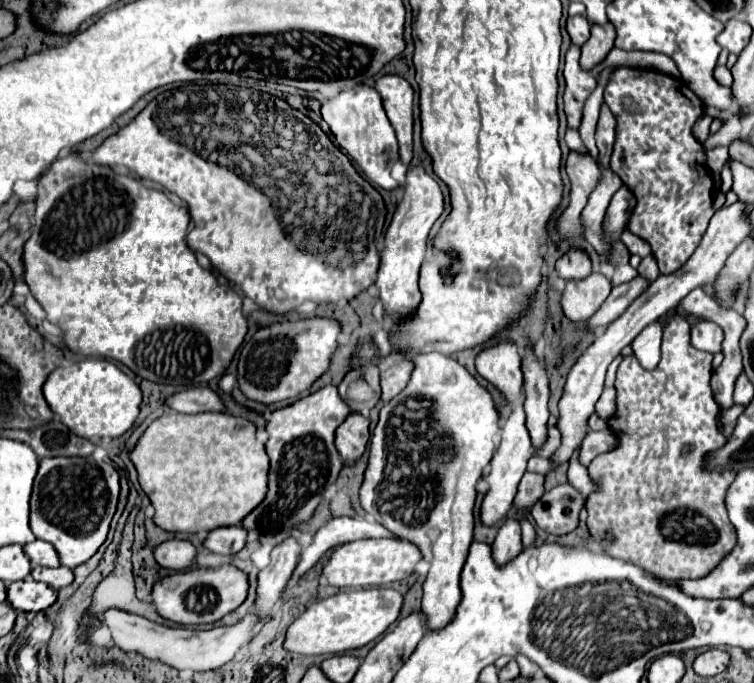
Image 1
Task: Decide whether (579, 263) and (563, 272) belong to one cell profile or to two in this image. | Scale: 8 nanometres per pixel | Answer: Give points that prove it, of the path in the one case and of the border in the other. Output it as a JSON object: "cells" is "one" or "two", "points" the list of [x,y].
{"cells":"one","points":[[572,270]]}

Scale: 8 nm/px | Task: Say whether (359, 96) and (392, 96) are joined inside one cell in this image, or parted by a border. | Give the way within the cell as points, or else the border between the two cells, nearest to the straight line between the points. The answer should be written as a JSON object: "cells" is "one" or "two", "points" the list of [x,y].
{"cells":"two","points":[[374,87],[381,95],[386,115],[394,128],[399,143],[399,161]]}

